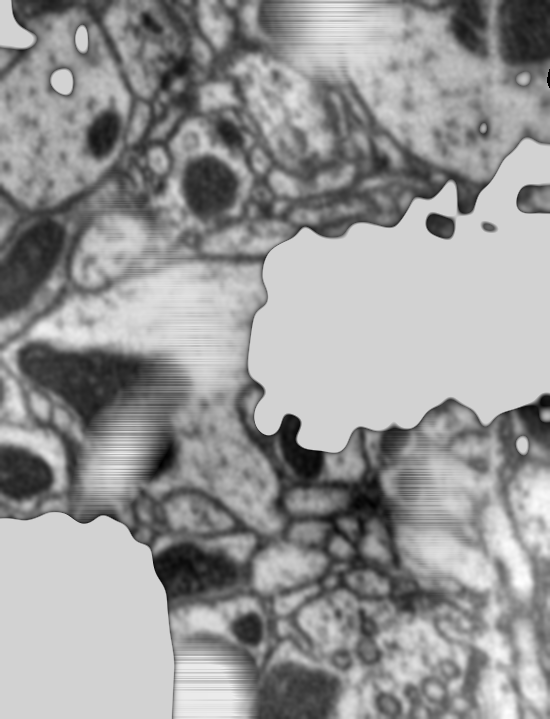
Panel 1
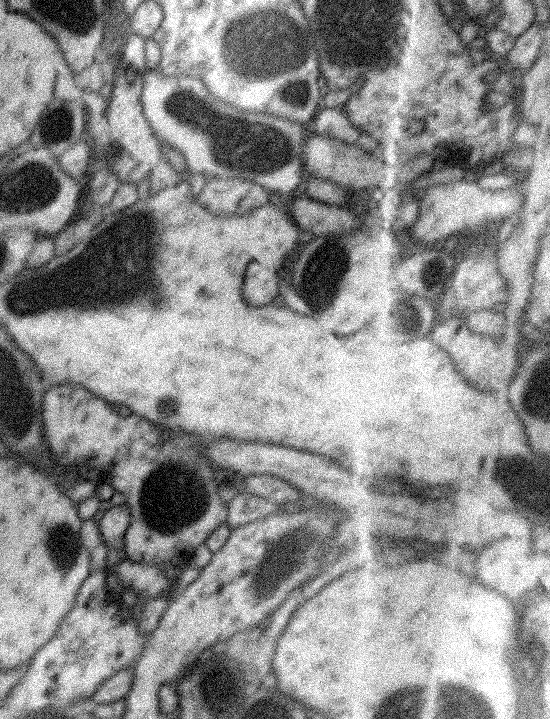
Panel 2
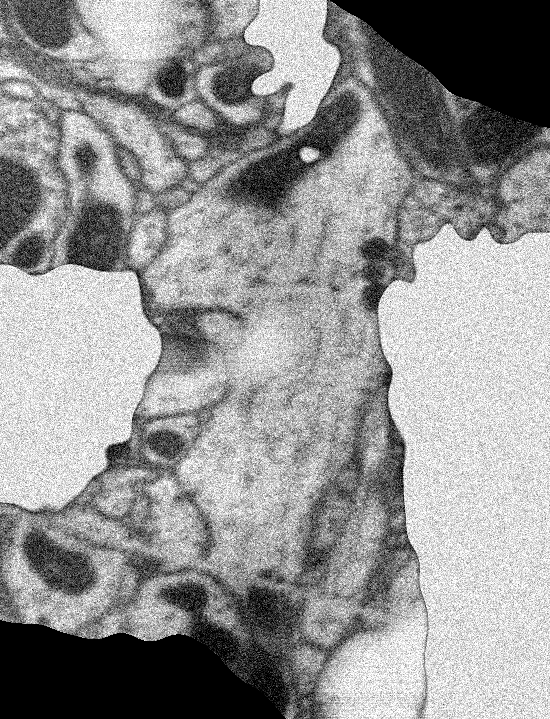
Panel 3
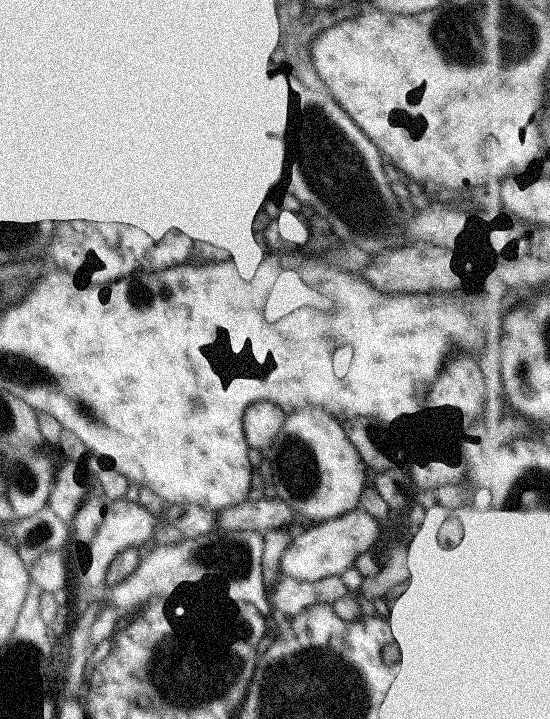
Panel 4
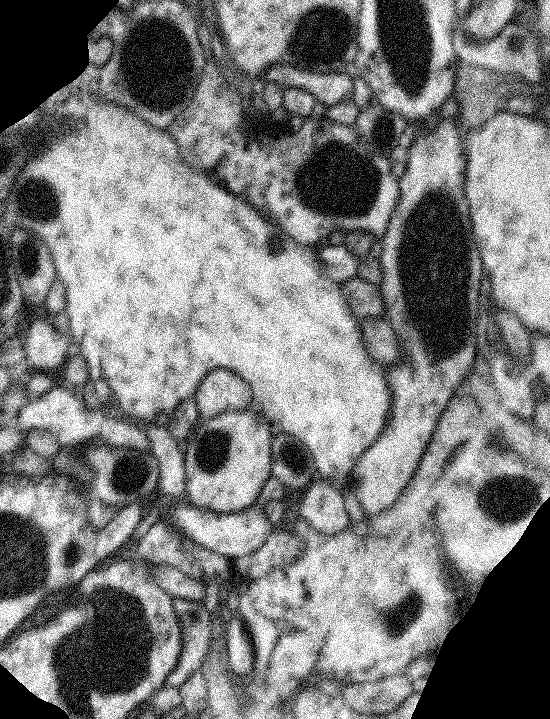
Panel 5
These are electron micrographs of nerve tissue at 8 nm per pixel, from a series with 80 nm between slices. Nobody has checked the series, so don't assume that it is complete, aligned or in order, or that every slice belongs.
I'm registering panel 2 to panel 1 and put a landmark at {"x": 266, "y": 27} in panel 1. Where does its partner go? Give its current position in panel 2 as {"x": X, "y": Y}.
{"x": 204, "y": 667}

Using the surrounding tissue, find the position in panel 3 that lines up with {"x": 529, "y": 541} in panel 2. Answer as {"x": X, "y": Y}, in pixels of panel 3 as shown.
{"x": 317, "y": 651}

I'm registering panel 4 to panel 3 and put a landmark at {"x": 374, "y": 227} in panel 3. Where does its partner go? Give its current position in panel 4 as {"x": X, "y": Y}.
{"x": 120, "y": 301}

